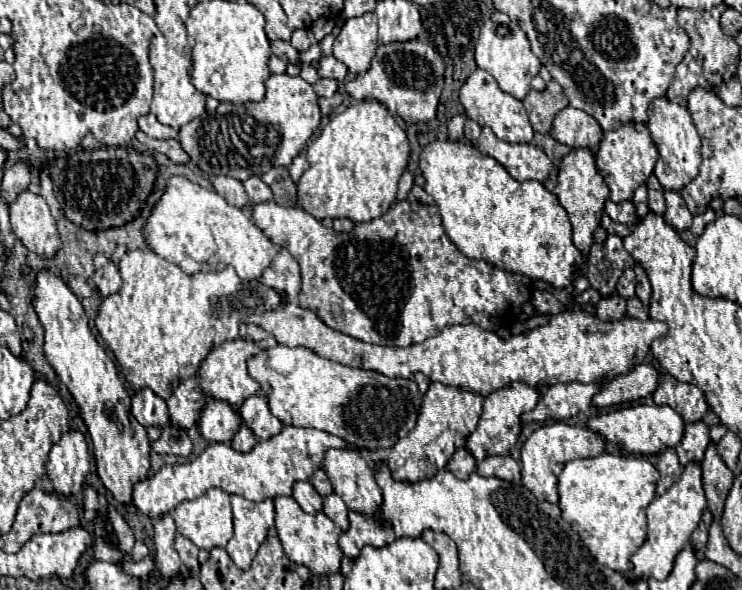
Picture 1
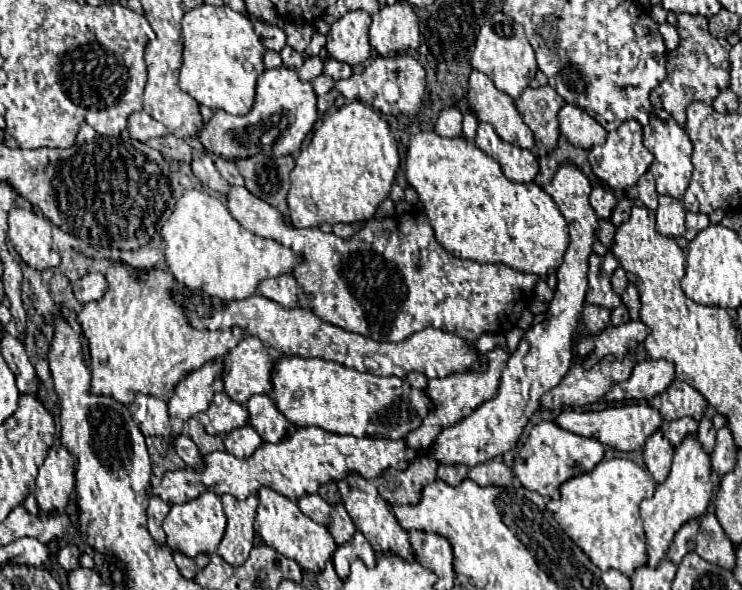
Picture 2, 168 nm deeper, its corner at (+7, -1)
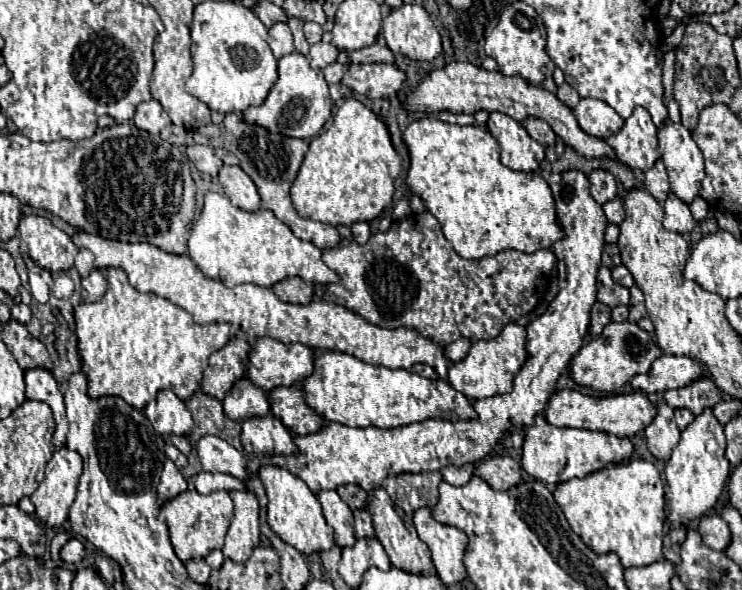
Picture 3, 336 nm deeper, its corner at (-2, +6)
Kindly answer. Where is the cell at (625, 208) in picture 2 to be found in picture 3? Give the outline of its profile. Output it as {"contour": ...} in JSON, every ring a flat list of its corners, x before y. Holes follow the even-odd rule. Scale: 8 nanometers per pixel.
{"contour":[[614,198,614,200,606,202,606,204,602,206,602,210,604,210,606,220,608,220,610,224,616,224,616,226,618,226,618,224,624,222,624,204,622,204,620,198]]}

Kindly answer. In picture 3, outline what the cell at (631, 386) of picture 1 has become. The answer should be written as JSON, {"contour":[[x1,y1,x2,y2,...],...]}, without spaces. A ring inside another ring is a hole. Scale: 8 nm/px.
{"contour":[[662,356,654,362,652,370,632,378,632,388,656,394,672,388,682,388,694,380,702,378,702,366,688,356]]}

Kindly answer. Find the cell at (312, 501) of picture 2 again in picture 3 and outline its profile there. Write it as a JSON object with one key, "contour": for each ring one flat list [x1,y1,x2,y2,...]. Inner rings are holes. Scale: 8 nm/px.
{"contour":[[326,490,318,494,318,500,324,510,324,518,328,526,334,530,334,540,340,548,354,546,354,514,352,510,340,500,340,496,334,490]]}

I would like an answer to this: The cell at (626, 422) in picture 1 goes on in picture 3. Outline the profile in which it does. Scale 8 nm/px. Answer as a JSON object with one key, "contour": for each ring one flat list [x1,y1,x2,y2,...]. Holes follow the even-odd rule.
{"contour":[[558,390,550,396,544,418,552,426,570,426,570,428,586,428,586,430,598,430,614,436,634,436,638,430,644,430,656,416,654,404,642,394,642,392,632,392,632,394,616,394,616,396,586,396,578,390]]}

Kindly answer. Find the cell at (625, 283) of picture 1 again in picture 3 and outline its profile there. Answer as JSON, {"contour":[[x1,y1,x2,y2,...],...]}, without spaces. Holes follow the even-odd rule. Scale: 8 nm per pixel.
{"contour":[[616,266,616,268,612,268,612,280,614,280,616,284,620,284,620,286,626,286,626,288,632,288,632,286,634,286,634,278,632,278,632,274,628,272,626,266]]}

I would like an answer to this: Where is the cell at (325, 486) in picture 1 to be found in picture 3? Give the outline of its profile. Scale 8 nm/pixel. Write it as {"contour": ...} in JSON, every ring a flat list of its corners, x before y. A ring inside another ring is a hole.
{"contour":[[346,484,346,486,340,486,336,492,350,506,350,510,362,510,368,506,368,492,362,490,360,486]]}

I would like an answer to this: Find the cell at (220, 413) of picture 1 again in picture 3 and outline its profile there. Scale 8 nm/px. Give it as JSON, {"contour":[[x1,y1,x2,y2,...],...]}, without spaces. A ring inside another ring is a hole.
{"contour":[[244,376,226,394,224,414,236,422,242,422,242,420,254,418,254,416,270,414,266,390,258,388,256,384,250,384,250,378]]}

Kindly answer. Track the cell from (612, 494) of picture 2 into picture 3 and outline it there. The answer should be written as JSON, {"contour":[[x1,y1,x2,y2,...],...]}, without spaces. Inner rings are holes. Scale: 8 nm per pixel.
{"contour":[[630,458,620,464,610,464,584,478,558,484,554,498,570,528,596,554,616,552,624,568,646,566,662,560,666,500,664,482,652,462]]}

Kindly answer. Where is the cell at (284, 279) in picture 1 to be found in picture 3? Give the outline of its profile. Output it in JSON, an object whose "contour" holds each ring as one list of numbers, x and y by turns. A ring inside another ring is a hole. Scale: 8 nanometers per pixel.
{"contour":[[298,276,286,278,286,280,278,282,278,284,274,284,272,290,280,300,290,302,290,304,310,304,312,302,312,294,314,294,312,284,306,284]]}

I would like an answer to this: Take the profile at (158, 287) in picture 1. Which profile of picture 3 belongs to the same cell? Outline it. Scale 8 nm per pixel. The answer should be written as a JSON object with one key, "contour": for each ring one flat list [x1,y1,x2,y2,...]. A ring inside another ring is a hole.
{"contour":[[108,268,108,290,100,302,78,304,74,308,76,320,76,336,78,336,78,352,82,358,82,372,88,378,88,394,92,398,100,396,120,396,126,404,144,410,150,400,160,390,172,390,180,400,188,400,202,382,202,372,206,370,210,354,220,350,232,336,238,334,238,326,234,324,210,324,198,326,192,316,172,304,166,298,156,294,142,294,128,284,124,270]]}

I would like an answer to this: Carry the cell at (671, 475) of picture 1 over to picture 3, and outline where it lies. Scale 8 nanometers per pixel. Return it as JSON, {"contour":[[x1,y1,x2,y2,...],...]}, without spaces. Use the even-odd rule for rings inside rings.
{"contour":[[658,402,654,406,656,406,656,416,646,426,648,450,652,452,652,456,668,460,672,454,672,448,680,440,680,430,674,422,674,410,666,402]]}

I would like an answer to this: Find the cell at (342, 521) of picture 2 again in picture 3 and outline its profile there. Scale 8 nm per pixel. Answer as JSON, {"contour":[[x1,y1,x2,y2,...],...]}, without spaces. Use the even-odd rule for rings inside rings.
{"contour":[[356,510,354,512,354,520,356,520,354,528,356,528,356,536,358,538,376,538,372,516,366,510]]}

